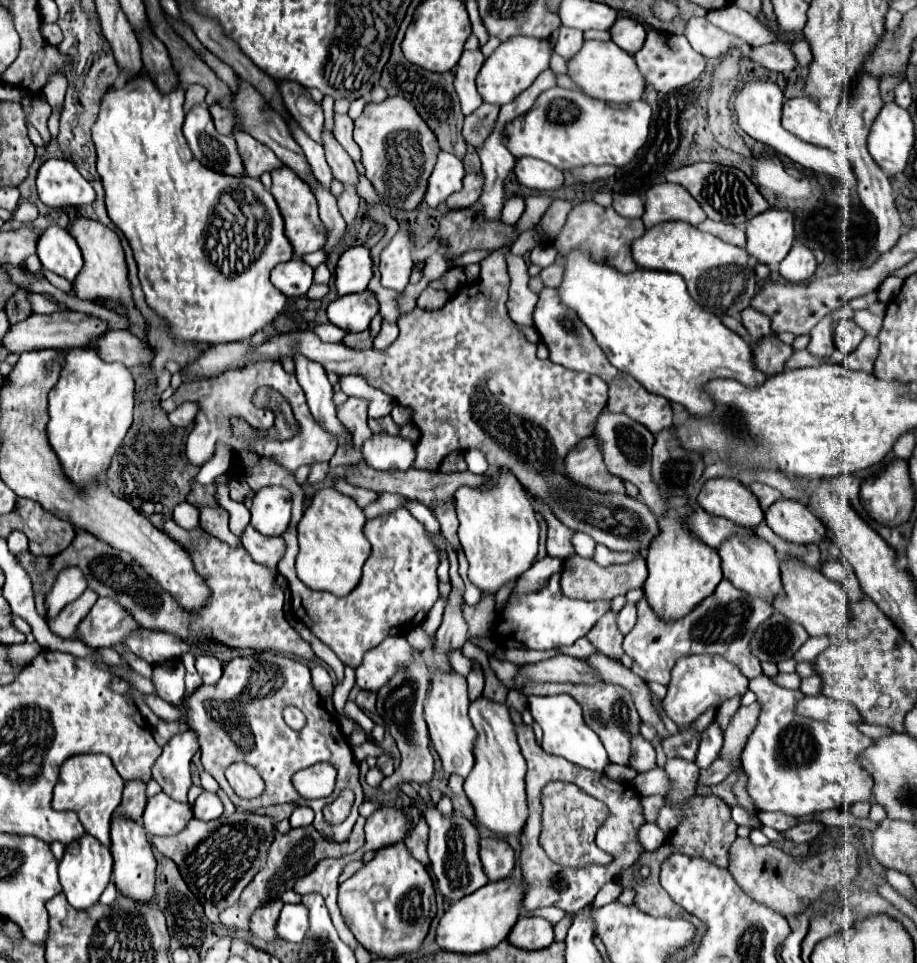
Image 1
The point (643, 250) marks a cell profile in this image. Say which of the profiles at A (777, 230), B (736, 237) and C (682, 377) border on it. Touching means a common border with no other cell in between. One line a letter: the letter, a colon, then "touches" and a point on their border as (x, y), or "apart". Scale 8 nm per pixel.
A: touches (748, 254)
B: touches (719, 237)
C: touches (686, 287)

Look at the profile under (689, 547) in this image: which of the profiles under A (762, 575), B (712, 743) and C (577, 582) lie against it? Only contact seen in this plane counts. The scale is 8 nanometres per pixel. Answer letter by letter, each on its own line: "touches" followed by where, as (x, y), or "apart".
A: touches (721, 563)
B: apart
C: touches (647, 570)

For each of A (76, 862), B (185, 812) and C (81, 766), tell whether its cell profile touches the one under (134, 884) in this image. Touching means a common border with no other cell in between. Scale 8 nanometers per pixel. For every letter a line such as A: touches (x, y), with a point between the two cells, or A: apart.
A: touches (112, 862)
B: touches (144, 829)
C: touches (109, 832)

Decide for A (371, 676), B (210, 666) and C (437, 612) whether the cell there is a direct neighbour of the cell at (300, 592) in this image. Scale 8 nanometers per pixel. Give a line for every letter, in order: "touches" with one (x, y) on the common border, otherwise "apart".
A: touches (377, 645)
B: apart
C: touches (428, 611)

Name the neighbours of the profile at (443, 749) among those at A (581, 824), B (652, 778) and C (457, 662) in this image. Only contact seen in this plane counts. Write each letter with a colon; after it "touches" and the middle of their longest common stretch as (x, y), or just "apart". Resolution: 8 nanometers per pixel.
A: apart
B: apart
C: touches (459, 674)

